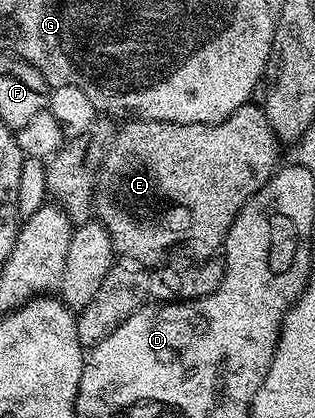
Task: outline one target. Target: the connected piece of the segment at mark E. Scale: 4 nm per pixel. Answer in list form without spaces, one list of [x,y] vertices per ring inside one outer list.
[[[257,103],[244,105],[239,107],[239,111],[227,115],[227,119],[223,119],[217,125],[184,125],[183,123],[171,123],[170,121],[147,121],[144,119],[129,119],[126,121],[129,122],[118,133],[116,130],[112,134],[111,140],[100,158],[99,172],[95,178],[93,191],[92,216],[100,221],[107,231],[107,235],[111,237],[114,254],[118,258],[130,257],[135,259],[140,265],[146,267],[156,267],[166,264],[167,259],[172,258],[169,256],[180,245],[185,245],[187,252],[194,253],[194,258],[216,258],[222,252],[225,236],[229,234],[231,223],[235,223],[235,215],[239,215],[239,211],[245,206],[247,199],[251,199],[251,195],[258,193],[272,179],[279,168],[279,162],[277,162],[279,142],[271,123],[267,119],[264,108]]]

